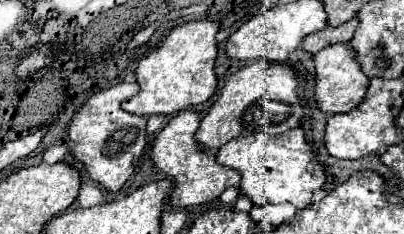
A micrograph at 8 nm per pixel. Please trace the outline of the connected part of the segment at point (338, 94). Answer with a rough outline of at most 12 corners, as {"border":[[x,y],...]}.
{"border":[[352,48],[314,54],[314,100],[324,114],[350,112],[368,78]]}

